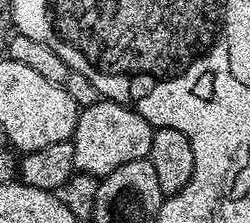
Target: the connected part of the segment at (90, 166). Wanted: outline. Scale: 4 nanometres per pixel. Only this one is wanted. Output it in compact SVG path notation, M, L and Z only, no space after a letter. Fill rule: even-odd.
M100 101L82 108L73 136L73 161L76 172L102 177L113 173L125 161L137 161L151 154L153 128L136 111L119 103Z

